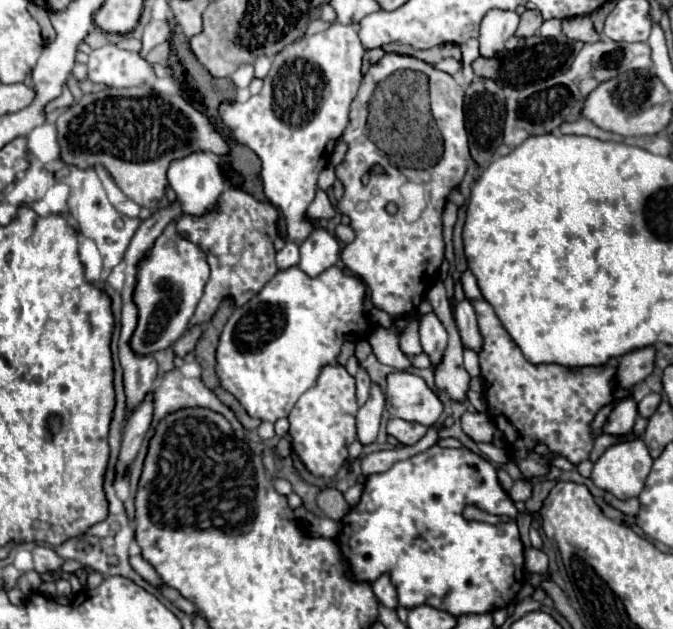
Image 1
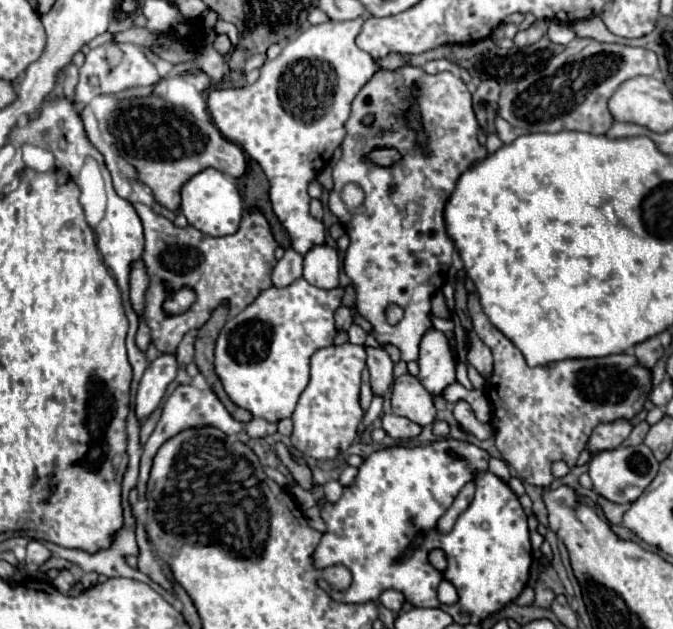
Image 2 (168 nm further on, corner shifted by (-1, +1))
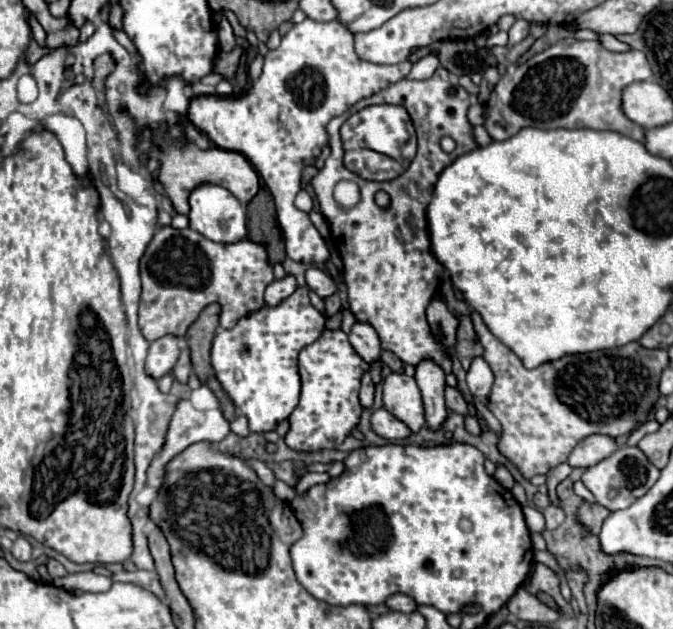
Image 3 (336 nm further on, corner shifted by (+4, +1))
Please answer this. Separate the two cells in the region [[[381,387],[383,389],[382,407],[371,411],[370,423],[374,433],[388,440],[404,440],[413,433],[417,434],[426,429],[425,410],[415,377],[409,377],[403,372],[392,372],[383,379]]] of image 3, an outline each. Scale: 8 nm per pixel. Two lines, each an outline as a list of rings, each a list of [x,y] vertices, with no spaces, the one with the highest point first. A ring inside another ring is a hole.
[[[392,372],[383,379],[381,387],[383,409],[408,425],[413,433],[426,429],[425,410],[415,377]]]
[[[382,407],[371,411],[370,423],[374,433],[388,440],[404,440],[413,434],[408,425]]]

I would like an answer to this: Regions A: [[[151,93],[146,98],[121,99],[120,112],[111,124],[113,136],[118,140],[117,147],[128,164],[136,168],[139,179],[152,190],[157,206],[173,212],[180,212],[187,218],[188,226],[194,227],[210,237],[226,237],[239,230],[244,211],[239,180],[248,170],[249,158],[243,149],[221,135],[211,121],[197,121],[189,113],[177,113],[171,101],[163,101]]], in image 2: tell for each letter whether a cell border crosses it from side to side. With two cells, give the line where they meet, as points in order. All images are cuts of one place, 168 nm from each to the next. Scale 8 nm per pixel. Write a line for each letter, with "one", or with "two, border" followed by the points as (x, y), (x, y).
A: two, border (237, 182), (216, 168), (207, 167), (191, 176), (182, 185), (180, 189), (180, 208)

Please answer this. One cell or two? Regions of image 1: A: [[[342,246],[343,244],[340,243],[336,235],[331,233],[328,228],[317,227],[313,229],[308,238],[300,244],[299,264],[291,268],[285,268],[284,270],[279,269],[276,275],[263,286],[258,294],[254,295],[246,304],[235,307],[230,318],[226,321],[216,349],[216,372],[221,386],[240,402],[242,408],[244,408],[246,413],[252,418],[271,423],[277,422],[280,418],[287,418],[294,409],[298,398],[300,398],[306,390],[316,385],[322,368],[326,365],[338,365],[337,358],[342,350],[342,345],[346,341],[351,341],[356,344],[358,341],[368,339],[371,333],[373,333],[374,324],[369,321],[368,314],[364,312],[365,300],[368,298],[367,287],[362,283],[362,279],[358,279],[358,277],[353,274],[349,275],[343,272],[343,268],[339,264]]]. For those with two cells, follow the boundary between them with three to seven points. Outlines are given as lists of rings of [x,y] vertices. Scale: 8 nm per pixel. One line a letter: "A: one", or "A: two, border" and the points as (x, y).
A: two, border (297, 264), (312, 276), (317, 275), (332, 264), (338, 264)

